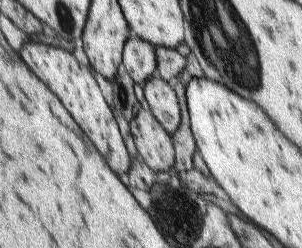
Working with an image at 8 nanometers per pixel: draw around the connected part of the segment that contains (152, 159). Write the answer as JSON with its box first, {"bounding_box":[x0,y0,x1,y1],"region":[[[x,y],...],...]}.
{"bounding_box":[129,108,175,172],"region":[[[141,108],[129,125],[140,158],[153,171],[170,172],[175,163],[173,140],[154,115]]]}

